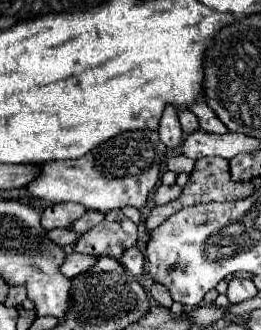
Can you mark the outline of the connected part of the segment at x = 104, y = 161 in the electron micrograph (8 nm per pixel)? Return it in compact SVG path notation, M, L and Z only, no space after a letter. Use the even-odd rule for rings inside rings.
M128 131L112 137L112 141L98 145L92 153L74 159L74 161L46 161L40 163L40 177L32 185L26 185L32 197L50 201L50 203L66 203L76 201L86 209L102 211L122 209L126 205L136 205L142 209L152 193L160 167L166 159L166 145L160 141L156 131Z

